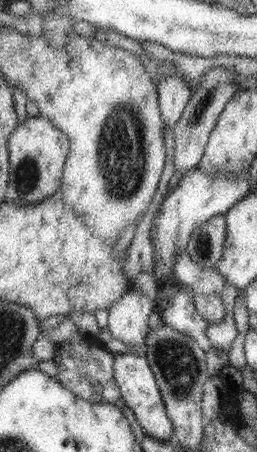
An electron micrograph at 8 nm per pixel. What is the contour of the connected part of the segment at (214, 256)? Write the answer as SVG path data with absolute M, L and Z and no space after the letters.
M217 215L204 222L192 233L187 250L191 259L200 267L212 270L225 252L228 227L224 215Z

